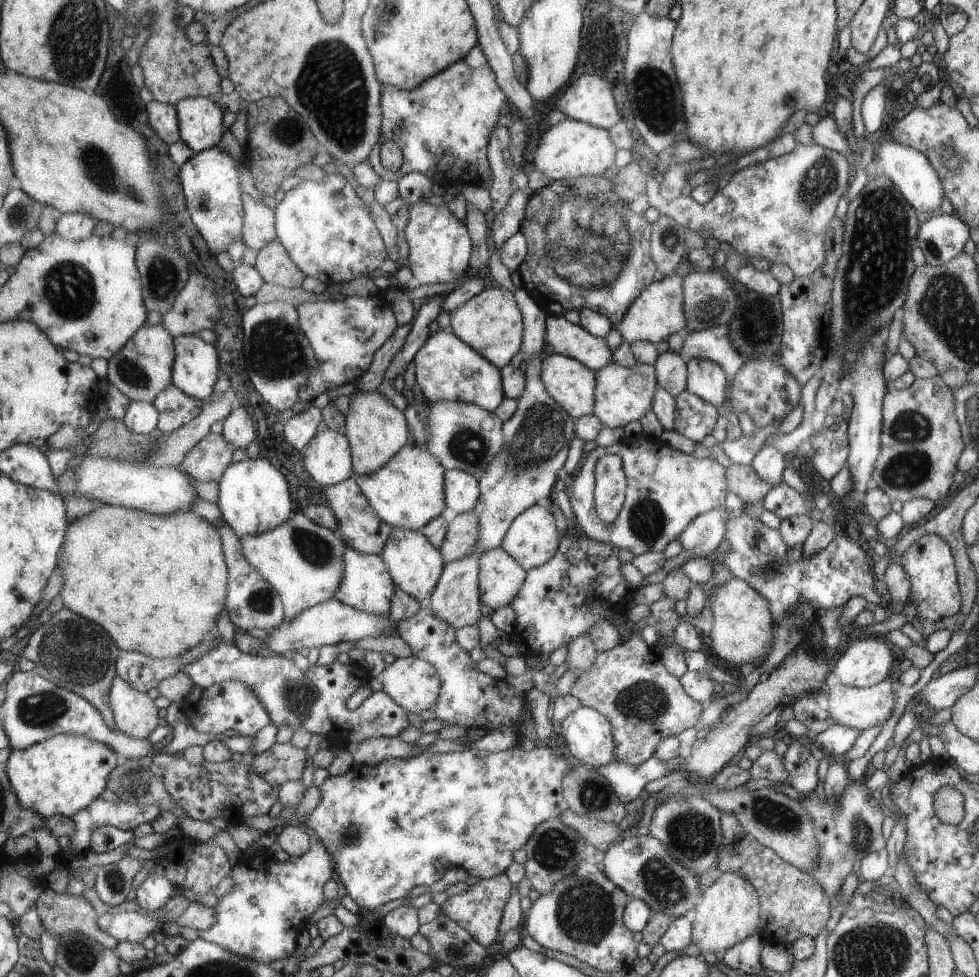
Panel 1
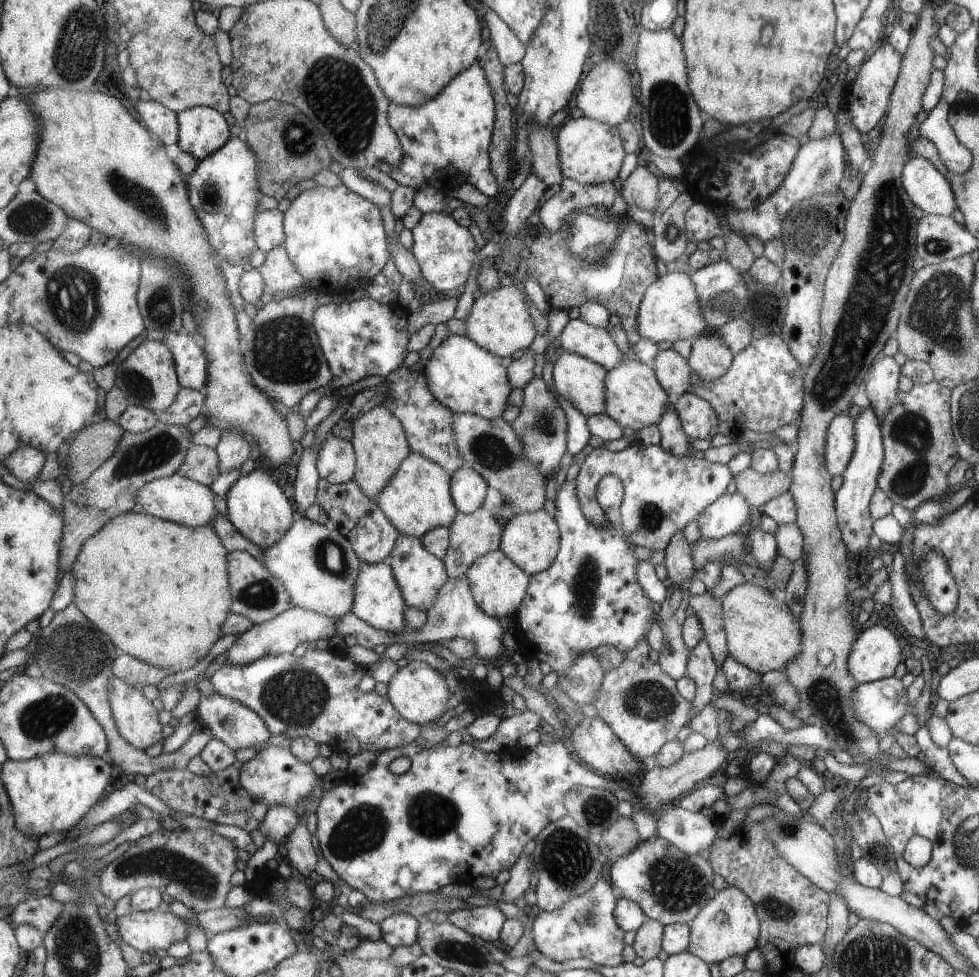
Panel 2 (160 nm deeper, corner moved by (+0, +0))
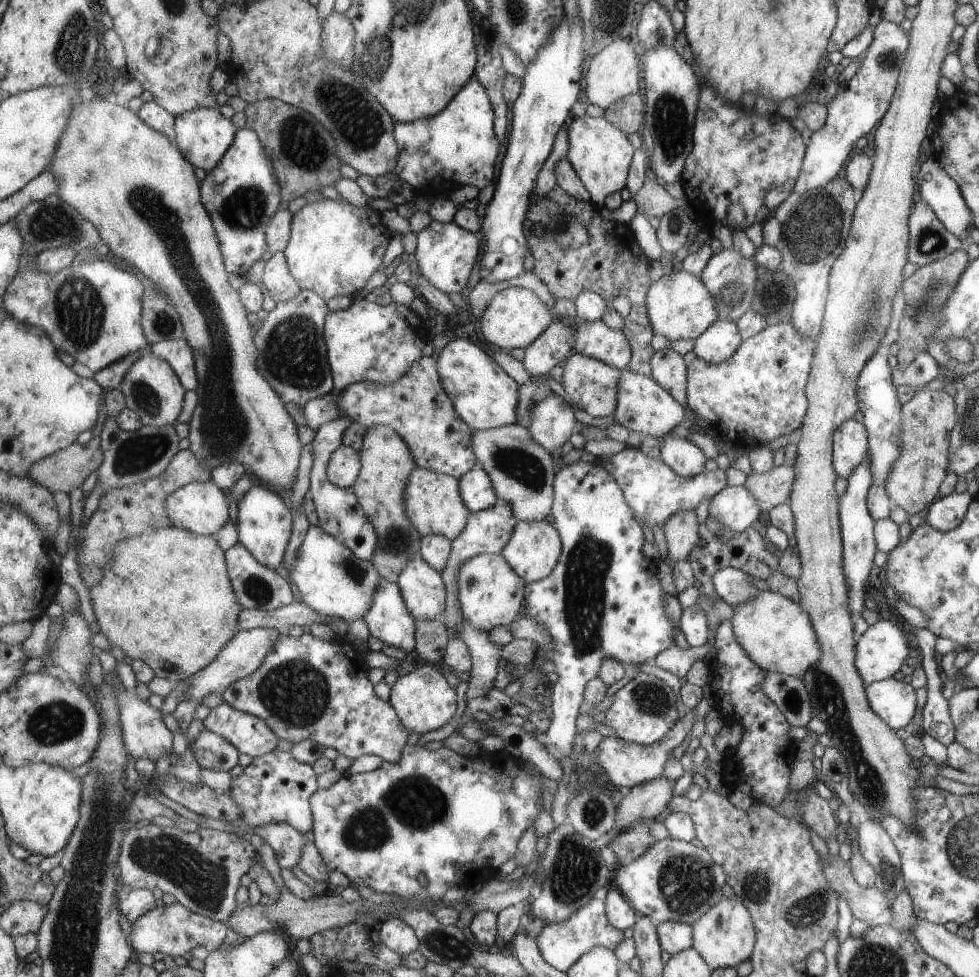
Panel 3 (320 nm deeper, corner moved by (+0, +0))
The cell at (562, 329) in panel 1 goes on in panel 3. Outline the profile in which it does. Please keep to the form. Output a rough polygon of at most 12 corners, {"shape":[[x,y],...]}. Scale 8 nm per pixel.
{"shape":[[603,320],[573,329],[573,351],[616,369],[631,363],[623,331]]}

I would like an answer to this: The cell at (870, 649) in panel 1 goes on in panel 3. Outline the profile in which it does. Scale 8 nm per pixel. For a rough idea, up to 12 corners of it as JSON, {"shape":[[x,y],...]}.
{"shape":[[879,620],[856,645],[863,686],[892,678],[907,652],[897,624]]}

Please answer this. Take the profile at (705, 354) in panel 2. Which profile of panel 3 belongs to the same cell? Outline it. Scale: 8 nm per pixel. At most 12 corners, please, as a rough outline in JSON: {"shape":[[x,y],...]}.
{"shape":[[717,321],[693,340],[709,364],[730,359],[741,345],[733,321]]}

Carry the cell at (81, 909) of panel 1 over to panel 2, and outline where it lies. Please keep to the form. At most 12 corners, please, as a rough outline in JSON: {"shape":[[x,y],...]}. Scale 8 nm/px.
{"shape":[[50,895],[20,902],[14,926],[29,924],[46,934],[64,904]]}

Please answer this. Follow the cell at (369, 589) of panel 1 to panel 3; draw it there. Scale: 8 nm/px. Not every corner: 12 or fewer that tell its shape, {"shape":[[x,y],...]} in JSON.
{"shape":[[381,578],[363,616],[383,646],[416,651],[416,619],[398,582]]}

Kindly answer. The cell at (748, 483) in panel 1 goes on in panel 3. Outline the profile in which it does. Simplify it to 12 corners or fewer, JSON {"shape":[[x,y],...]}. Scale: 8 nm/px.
{"shape":[[793,467],[751,472],[743,488],[760,511],[787,502]]}

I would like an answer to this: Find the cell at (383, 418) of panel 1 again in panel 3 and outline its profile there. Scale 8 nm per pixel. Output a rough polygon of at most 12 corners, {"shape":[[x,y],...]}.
{"shape":[[395,428],[366,431],[353,490],[379,534],[372,562],[398,582],[423,537],[405,512],[418,465]]}

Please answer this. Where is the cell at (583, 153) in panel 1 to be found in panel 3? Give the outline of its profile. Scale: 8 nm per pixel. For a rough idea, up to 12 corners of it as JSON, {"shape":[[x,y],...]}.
{"shape":[[572,117],[568,161],[604,211],[636,149],[606,117]]}

